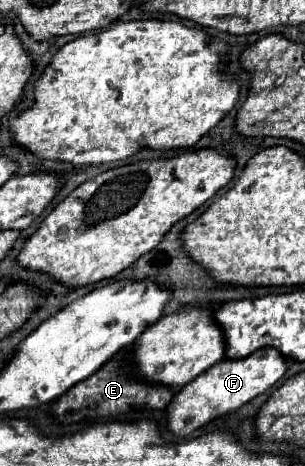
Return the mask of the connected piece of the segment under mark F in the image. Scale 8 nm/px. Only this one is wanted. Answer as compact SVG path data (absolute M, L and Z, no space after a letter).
M271 346L259 348L247 358L239 358L239 360L225 358L215 366L211 366L207 372L199 374L193 382L189 382L185 388L181 388L173 396L169 404L169 430L181 436L191 434L193 430L201 428L209 420L223 416L227 412L233 412L245 402L253 400L257 394L263 394L275 382L279 382L285 372L287 372L287 358Z

